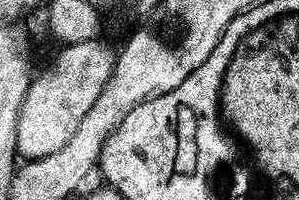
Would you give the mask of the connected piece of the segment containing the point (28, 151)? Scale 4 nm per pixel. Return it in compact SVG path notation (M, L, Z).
M93 37L85 43L61 46L56 60L40 76L37 74L31 80L17 121L17 152L25 160L53 155L58 148L66 145L66 141L76 135L82 117L86 117L98 101L114 68L114 51L112 53L100 41Z

